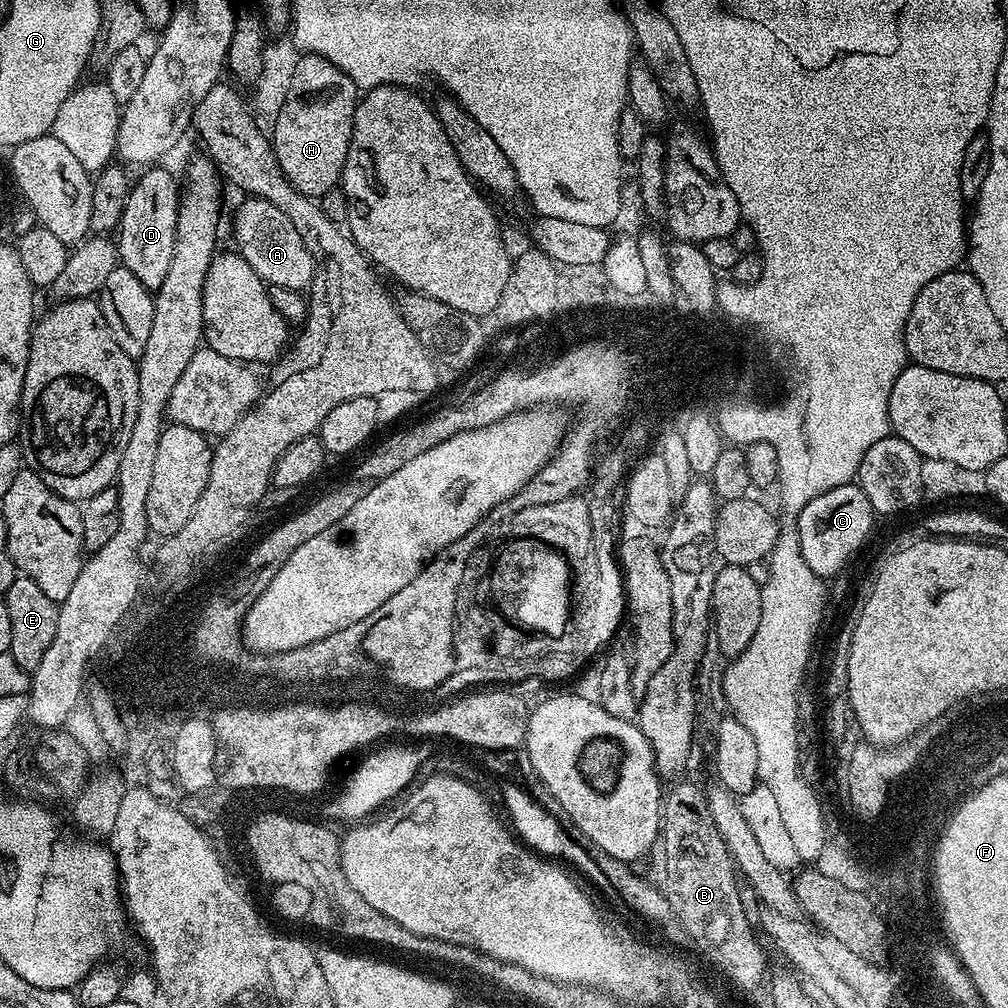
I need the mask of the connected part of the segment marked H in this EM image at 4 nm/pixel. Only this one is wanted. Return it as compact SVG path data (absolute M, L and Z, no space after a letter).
M311 54L299 57L286 102L283 103L281 113L278 114L270 139L274 154L278 158L278 166L282 166L282 174L286 174L288 181L302 195L319 198L341 183L357 103L356 83L345 72L338 70L338 66L334 66L334 62Z

